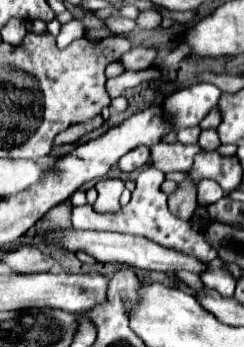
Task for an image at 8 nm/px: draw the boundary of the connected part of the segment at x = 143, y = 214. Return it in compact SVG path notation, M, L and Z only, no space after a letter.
M147 163L137 175L137 187L131 195L131 201L119 213L97 213L97 211L93 211L91 205L73 207L73 211L71 211L73 227L139 235L139 237L147 237L159 245L165 245L169 249L179 249L179 251L191 253L193 257L199 257L199 261L207 261L207 263L213 261L217 257L217 251L205 243L199 227L195 227L191 221L181 221L175 215L171 215L171 211L167 207L167 197L159 189L163 179L165 179L165 173L159 173L159 169L155 169L155 165Z

